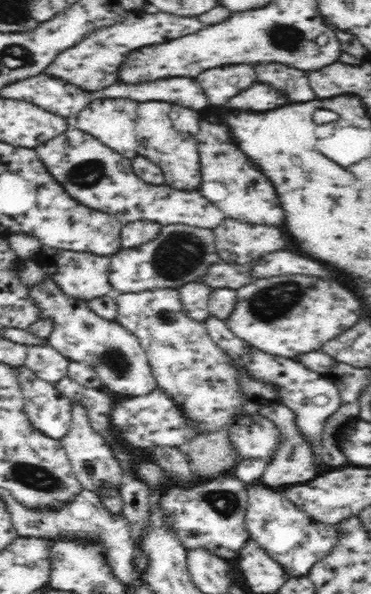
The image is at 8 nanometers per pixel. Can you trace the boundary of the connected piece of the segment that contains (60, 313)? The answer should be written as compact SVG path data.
M50 278L39 286L27 286L31 300L41 308L41 318L53 318L53 331L48 344L70 361L94 366L99 379L111 391L123 395L147 395L157 389L157 380L151 371L148 356L136 335L115 321L109 321L93 313L87 301L65 295Z

